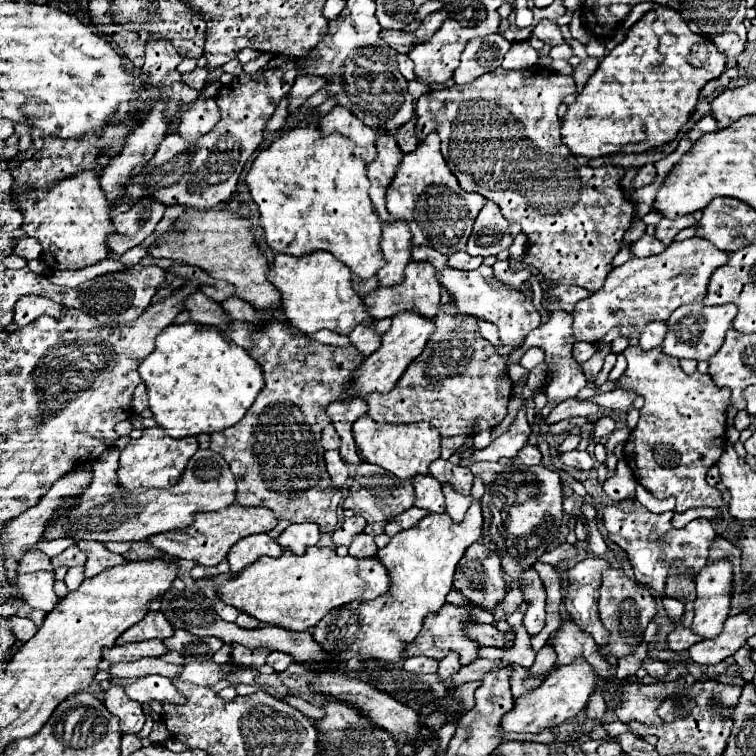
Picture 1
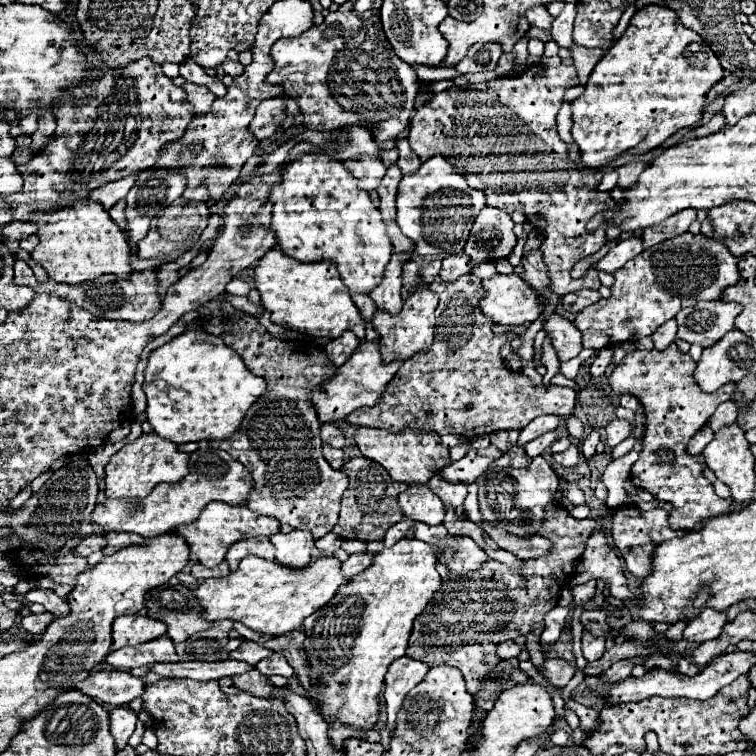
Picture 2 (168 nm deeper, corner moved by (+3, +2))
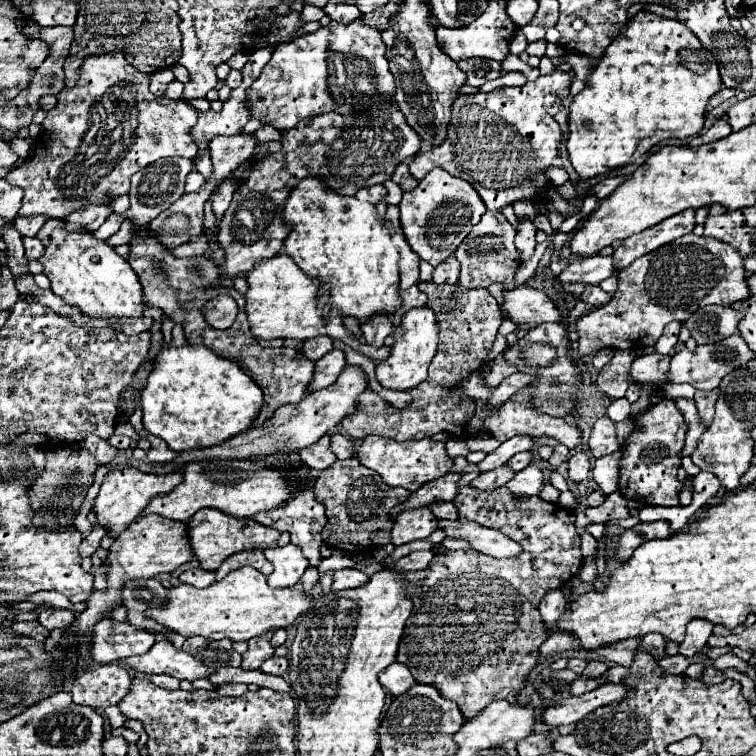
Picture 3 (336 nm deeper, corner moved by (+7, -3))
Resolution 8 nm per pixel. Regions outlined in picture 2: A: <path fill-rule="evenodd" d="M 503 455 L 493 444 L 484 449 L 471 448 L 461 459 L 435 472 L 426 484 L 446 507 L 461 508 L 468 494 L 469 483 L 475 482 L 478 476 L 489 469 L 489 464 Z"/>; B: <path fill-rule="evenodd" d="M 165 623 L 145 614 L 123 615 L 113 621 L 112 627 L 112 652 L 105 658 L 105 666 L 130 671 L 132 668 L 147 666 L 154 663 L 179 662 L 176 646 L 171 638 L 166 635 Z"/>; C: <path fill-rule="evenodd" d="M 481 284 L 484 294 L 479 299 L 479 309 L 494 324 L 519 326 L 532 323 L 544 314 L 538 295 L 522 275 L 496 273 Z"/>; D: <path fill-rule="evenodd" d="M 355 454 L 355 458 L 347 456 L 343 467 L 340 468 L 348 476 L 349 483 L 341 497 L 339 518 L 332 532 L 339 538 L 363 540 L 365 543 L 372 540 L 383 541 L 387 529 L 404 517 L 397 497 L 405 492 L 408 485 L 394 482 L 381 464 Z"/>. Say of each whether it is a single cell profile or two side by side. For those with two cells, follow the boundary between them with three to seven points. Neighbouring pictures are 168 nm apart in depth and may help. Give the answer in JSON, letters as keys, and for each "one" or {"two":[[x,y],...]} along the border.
{"A":{"two":[[440,471],[440,475],[450,482],[468,483]]},"B":{"two":[[165,635],[160,635],[147,642],[125,645],[112,651]]},"C":"one","D":"one"}

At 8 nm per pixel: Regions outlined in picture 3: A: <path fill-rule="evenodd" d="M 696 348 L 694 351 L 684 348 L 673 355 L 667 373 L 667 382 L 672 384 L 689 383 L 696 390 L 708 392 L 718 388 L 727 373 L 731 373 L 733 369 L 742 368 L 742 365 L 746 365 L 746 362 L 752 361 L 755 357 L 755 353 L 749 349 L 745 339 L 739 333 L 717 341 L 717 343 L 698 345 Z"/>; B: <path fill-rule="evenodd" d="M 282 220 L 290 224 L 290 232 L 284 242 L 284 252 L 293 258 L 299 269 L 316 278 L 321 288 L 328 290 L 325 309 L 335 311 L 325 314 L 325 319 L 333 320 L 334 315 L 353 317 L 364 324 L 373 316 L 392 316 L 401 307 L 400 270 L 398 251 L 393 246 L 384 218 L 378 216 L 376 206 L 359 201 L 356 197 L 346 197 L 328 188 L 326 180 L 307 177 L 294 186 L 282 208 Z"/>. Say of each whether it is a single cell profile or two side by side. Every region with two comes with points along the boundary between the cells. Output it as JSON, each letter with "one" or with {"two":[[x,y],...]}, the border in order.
{"A":"one","B":"one"}

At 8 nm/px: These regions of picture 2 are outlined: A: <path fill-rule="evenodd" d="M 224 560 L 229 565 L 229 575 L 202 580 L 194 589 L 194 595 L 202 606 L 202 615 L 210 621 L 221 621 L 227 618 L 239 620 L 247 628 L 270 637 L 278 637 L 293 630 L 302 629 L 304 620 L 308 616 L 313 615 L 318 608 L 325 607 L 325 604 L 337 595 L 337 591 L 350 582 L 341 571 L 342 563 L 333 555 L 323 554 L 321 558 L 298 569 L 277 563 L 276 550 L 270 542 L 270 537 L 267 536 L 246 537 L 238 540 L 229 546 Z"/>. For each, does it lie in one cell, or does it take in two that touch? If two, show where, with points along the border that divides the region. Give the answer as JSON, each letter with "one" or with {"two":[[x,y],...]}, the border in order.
{"A":{"two":[[275,561],[266,560],[259,555],[248,554],[230,571]]}}

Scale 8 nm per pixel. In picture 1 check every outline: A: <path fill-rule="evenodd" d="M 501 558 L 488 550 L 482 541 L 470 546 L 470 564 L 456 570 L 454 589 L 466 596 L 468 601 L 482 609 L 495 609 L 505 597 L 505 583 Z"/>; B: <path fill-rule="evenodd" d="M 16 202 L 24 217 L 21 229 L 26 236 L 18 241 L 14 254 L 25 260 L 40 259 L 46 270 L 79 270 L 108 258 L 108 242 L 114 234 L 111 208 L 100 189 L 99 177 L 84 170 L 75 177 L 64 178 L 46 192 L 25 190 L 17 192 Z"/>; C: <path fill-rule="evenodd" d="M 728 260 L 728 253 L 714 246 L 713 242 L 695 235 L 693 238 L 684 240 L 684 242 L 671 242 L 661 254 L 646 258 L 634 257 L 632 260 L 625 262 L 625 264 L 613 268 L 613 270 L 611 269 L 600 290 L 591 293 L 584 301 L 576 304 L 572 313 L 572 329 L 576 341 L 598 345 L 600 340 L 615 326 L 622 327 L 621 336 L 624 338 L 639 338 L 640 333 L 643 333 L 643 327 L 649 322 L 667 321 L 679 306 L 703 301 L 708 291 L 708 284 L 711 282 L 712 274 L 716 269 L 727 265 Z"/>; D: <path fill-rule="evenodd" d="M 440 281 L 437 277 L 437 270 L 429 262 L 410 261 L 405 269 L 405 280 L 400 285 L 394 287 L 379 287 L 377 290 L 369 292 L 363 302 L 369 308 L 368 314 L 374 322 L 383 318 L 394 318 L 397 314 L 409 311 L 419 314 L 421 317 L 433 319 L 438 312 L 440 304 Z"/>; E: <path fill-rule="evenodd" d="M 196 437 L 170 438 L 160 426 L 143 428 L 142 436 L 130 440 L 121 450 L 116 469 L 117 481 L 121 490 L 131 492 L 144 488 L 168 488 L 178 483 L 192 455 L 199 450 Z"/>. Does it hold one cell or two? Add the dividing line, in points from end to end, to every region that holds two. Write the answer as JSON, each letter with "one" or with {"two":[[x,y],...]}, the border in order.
{"A":"one","B":{"two":[[26,235],[34,237],[39,242],[42,248],[38,256],[39,258]]},"C":"one","D":"one","E":"one"}

